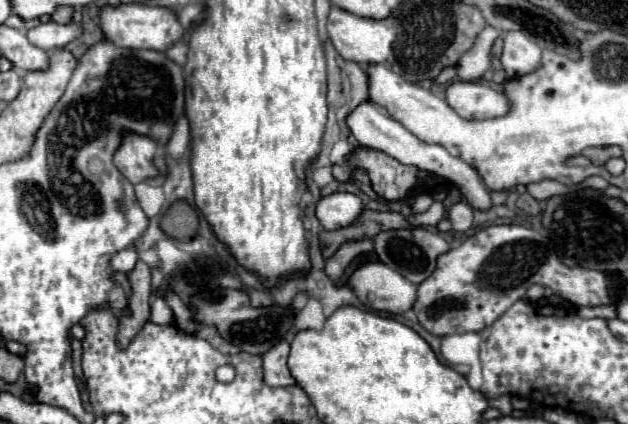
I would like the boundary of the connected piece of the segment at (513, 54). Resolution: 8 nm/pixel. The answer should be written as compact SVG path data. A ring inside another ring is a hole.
M507 32L505 34L505 44L501 52L501 64L509 78L523 76L531 72L531 68L539 68L539 56L541 48L531 42L523 32Z

